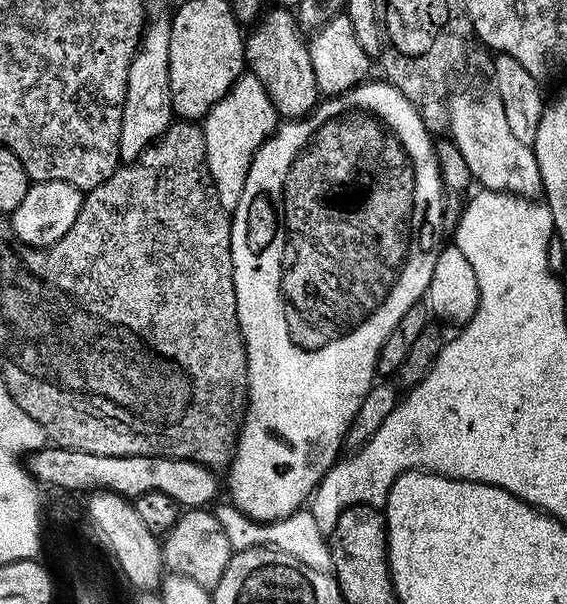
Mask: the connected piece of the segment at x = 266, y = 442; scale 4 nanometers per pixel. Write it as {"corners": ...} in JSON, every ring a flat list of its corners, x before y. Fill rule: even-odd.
{"corners":[[388,81,373,82,360,83,350,91,318,102,302,119,282,122,255,153,249,166,247,181,243,185,243,193,239,197,239,205,231,213,231,261,237,316,247,353,249,397,241,431,237,435,237,450,233,453,233,462,227,468,228,498,238,510,255,522,273,523,302,510,317,484,332,469,338,458,337,450,342,450,351,421,363,397,375,382,379,349,383,349,383,341,387,341,387,337,391,337,391,333,399,325,399,317,403,317,403,313,407,313,411,305,426,298,439,248,443,243,440,222,443,221,445,188,441,183,431,133,425,128,425,123,411,101,407,101,407,97,399,93,399,89,395,89]]}

